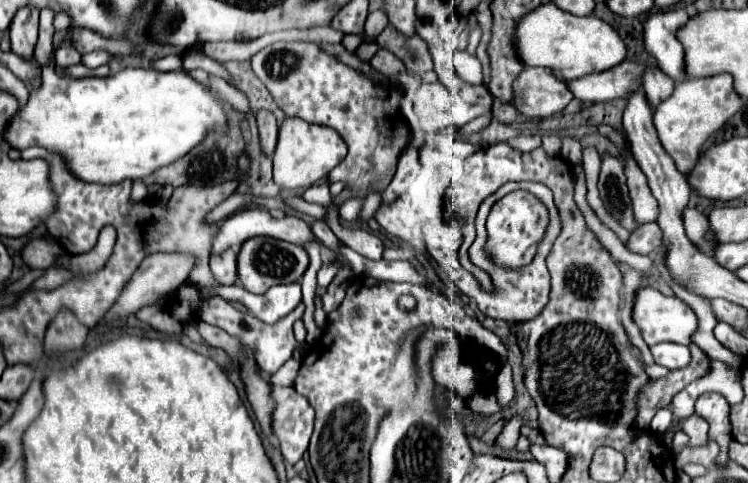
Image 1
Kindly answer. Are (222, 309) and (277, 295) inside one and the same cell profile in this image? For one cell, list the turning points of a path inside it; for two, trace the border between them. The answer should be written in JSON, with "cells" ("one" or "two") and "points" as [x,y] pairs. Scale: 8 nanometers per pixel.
{"cells":"two","points":[[214,297],[221,296],[225,300],[231,302]]}

